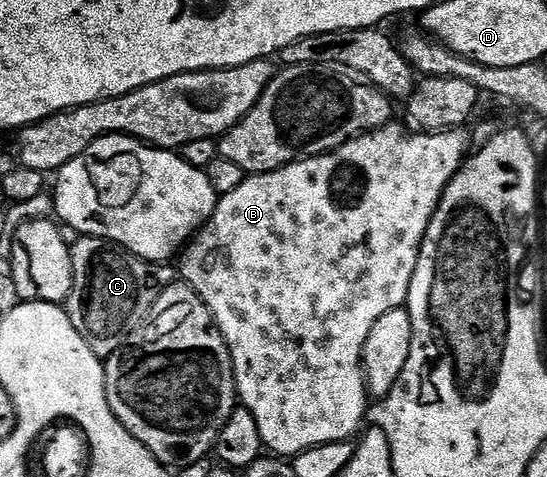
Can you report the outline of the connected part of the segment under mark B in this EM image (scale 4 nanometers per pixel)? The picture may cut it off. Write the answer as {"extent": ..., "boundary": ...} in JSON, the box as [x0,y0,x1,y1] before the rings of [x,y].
{"extent":[181,121,471,457],"boundary":[[[391,121],[384,127],[349,139],[335,151],[311,159],[297,159],[286,167],[263,175],[247,175],[246,180],[238,188],[232,189],[232,193],[219,198],[212,217],[201,231],[191,238],[181,256],[181,278],[186,286],[191,287],[204,301],[223,341],[226,342],[234,366],[237,398],[241,406],[246,407],[248,413],[252,413],[252,417],[256,417],[256,426],[260,428],[262,445],[267,452],[275,451],[278,454],[275,456],[278,457],[295,457],[312,447],[324,446],[326,443],[341,443],[352,437],[349,435],[359,434],[363,426],[362,418],[366,415],[366,399],[368,400],[366,373],[362,370],[362,346],[368,341],[368,333],[372,333],[372,325],[380,321],[384,313],[405,304],[410,292],[412,273],[416,269],[418,251],[422,248],[428,225],[436,213],[442,194],[446,192],[446,187],[458,168],[466,162],[471,150],[470,139],[466,133],[462,129],[437,133],[411,133],[401,122]]]}

